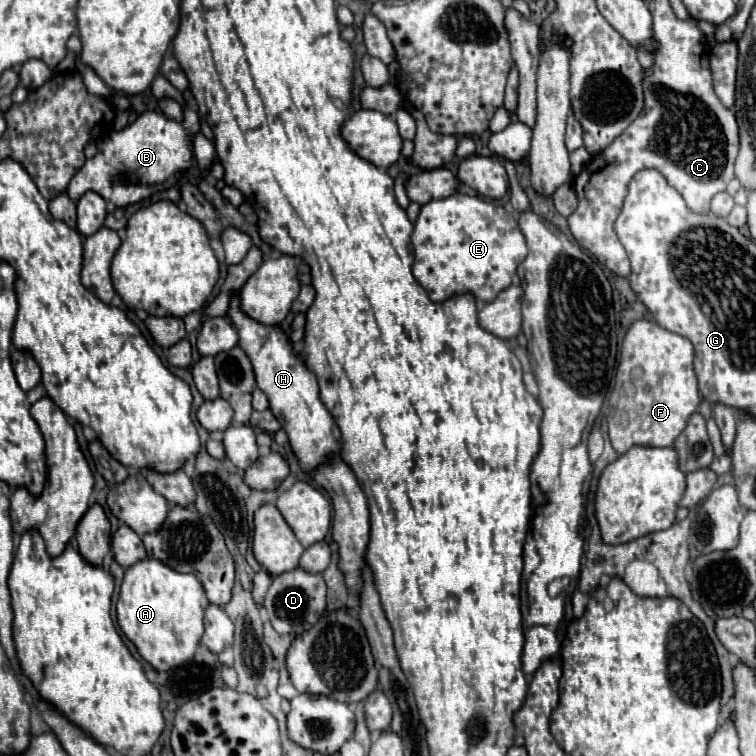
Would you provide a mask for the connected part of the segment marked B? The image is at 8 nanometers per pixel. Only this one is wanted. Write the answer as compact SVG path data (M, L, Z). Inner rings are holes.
M182 105L182 109L182 123L168 119L162 113L146 111L126 129L106 135L106 143L104 137L98 139L96 143L102 143L98 147L98 153L88 159L72 177L66 191L68 197L76 201L86 191L96 191L106 201L112 201L118 207L126 207L176 185L180 179L180 171L192 165L192 135L200 129L198 113L186 105Z

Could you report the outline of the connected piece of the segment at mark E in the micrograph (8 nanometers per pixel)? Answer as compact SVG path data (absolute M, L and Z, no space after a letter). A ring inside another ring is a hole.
M452 193L450 197L434 199L422 205L420 215L414 223L412 245L414 245L412 273L416 281L428 291L434 303L442 303L444 299L450 299L454 295L466 295L466 293L472 293L476 301L492 303L492 299L496 299L496 295L504 291L504 287L510 287L516 275L516 267L522 263L522 259L528 253L524 235L516 219L510 213L506 213L502 205L488 203L464 193Z

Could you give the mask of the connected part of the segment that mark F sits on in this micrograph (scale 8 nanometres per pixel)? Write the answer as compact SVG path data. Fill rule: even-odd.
M634 321L624 337L620 365L616 371L616 387L610 395L608 429L612 447L626 453L634 445L672 447L674 439L684 431L690 415L698 409L702 397L694 375L692 343L654 321ZM650 383L660 383L652 387Z

